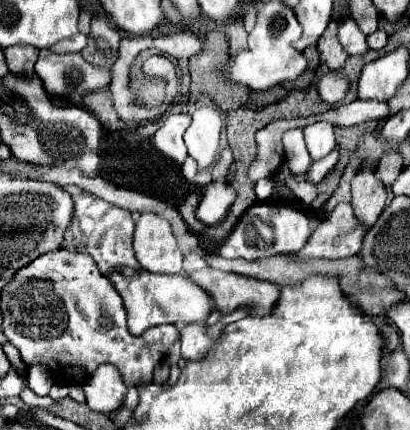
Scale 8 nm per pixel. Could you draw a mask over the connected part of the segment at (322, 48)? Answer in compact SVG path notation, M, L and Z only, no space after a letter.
M331 21L327 25L327 31L319 37L317 47L321 53L321 63L325 63L331 71L339 71L343 67L345 59L349 57L337 39L337 23L335 21Z

